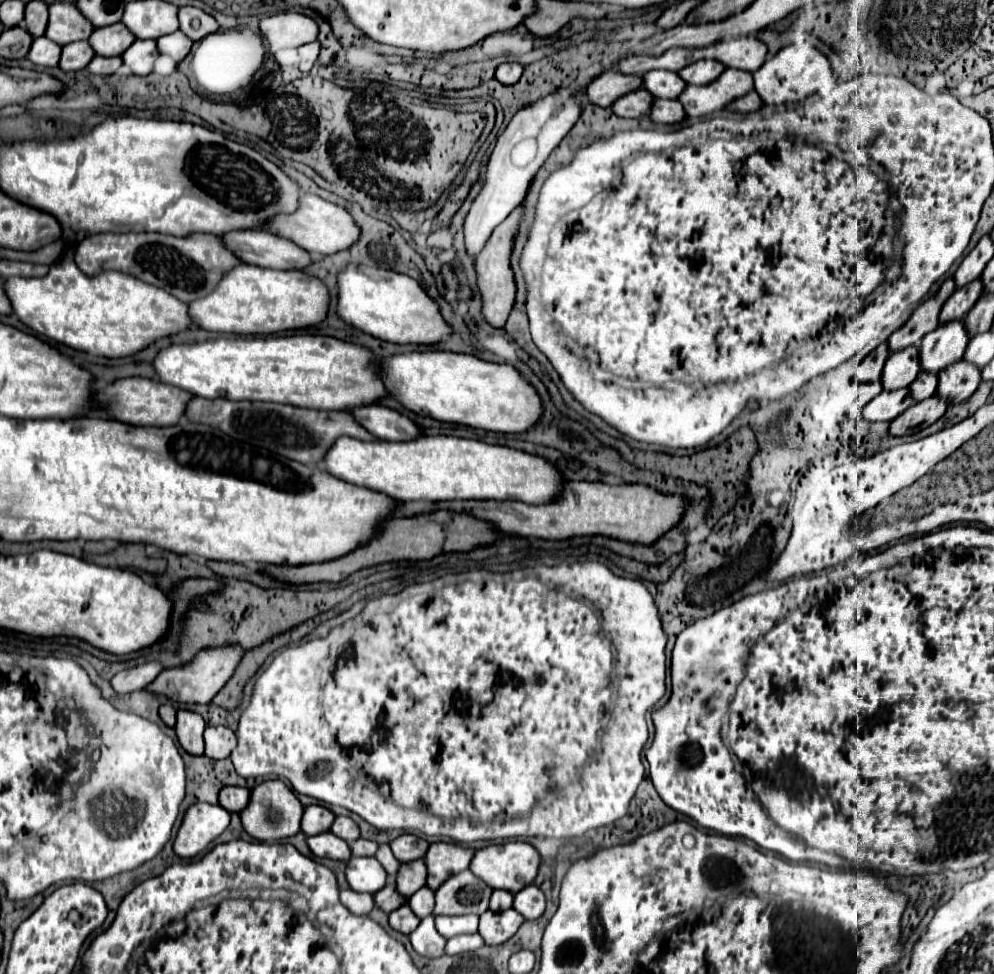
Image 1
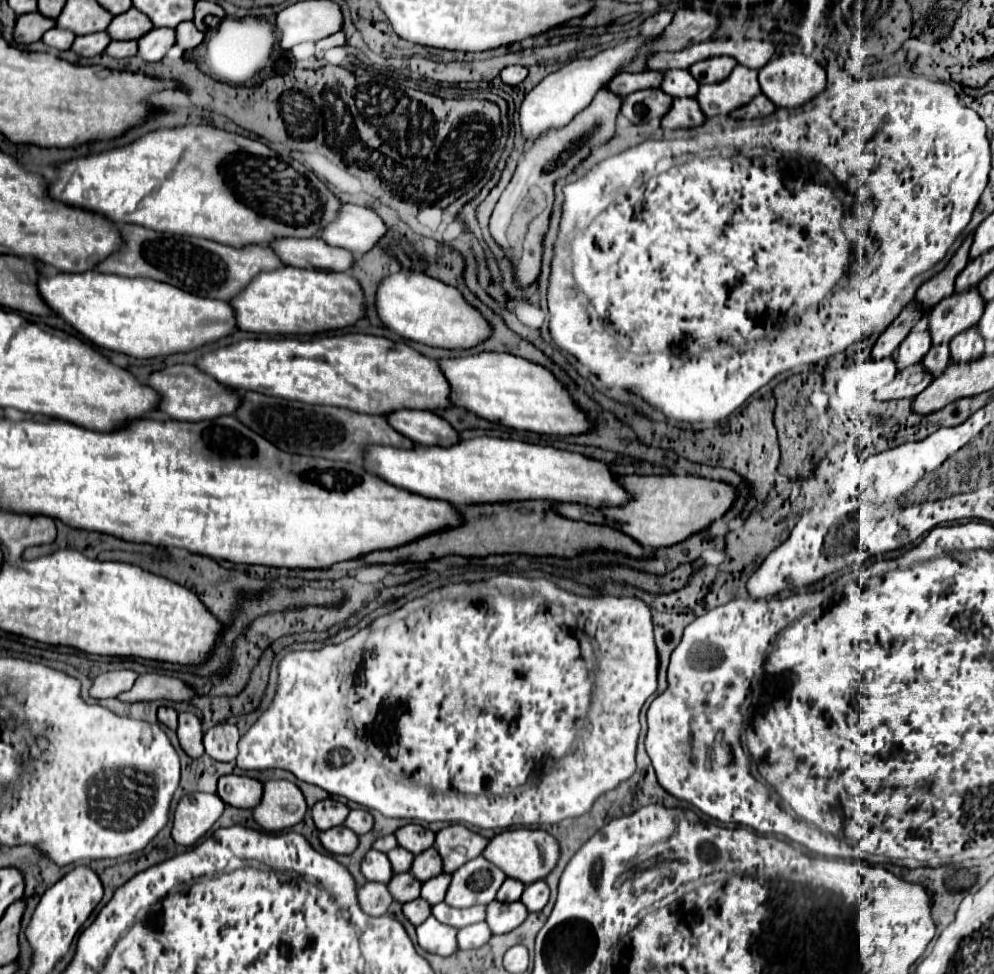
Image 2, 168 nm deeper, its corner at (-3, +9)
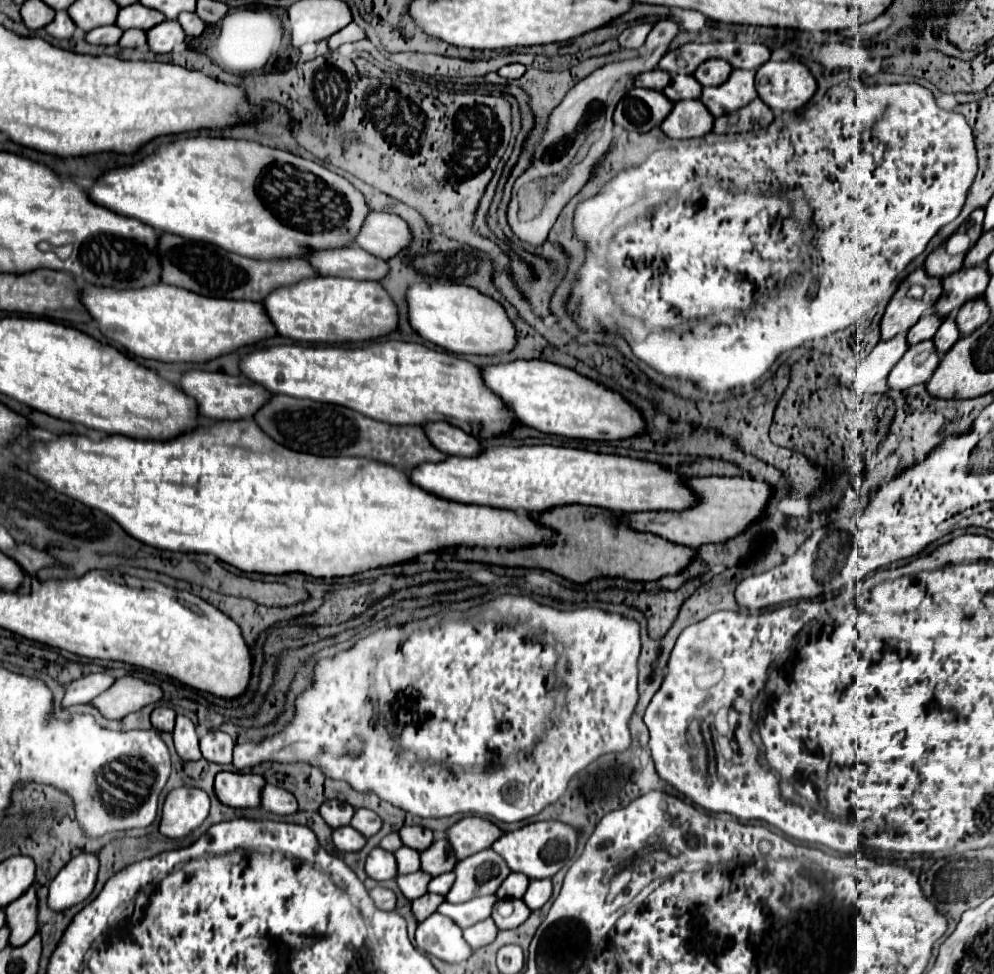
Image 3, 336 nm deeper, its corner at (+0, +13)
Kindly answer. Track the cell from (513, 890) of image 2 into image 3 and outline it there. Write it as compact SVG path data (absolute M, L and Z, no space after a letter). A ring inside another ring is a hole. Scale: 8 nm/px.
M511 873L503 885L499 887L497 897L499 899L523 899L525 891L529 887L529 877L523 873Z

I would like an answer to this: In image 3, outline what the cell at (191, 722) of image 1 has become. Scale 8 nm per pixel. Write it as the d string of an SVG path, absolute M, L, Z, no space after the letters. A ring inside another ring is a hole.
M183 715L177 717L173 739L175 739L177 755L183 761L199 761L201 759L199 737L197 737L197 731L195 731L195 725L191 723L191 719L187 719Z

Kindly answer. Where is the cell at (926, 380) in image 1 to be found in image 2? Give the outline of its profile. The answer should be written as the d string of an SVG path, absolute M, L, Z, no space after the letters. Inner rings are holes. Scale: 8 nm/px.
M938 345L938 347L932 347L926 357L922 359L922 365L926 367L928 373L932 373L932 377L940 375L948 365L950 365L950 351L948 351L948 345Z

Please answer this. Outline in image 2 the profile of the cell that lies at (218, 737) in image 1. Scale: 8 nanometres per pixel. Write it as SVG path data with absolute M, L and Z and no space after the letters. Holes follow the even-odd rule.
M218 723L204 733L206 753L216 761L234 761L238 755L240 733L232 723Z

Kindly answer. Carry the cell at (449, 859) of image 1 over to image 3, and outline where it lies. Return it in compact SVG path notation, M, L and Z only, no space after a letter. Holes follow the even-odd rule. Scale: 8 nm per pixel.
M465 817L447 831L457 859L465 859L477 851L489 849L501 835L503 831L483 817Z

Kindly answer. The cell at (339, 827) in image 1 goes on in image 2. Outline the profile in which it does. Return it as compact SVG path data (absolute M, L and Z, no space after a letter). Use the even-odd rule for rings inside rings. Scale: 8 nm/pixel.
M354 809L354 811L348 813L344 825L346 825L348 829L352 829L356 835L364 835L364 833L368 833L368 831L372 829L374 819L372 819L372 815L370 815L368 811L364 811L364 809Z

